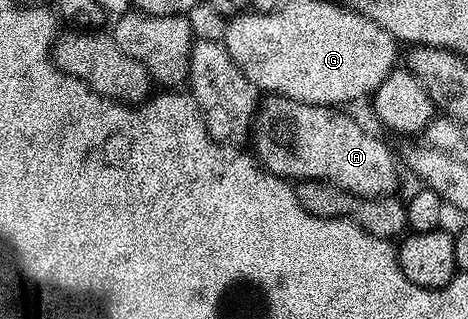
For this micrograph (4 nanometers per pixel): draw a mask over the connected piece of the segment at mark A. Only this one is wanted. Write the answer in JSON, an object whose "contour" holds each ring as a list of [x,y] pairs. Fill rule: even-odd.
{"contour":[[[265,96],[256,110],[250,145],[256,148],[255,160],[275,177],[329,181],[359,197],[390,197],[400,185],[400,173],[387,143],[330,105],[307,105],[289,97]]]}

